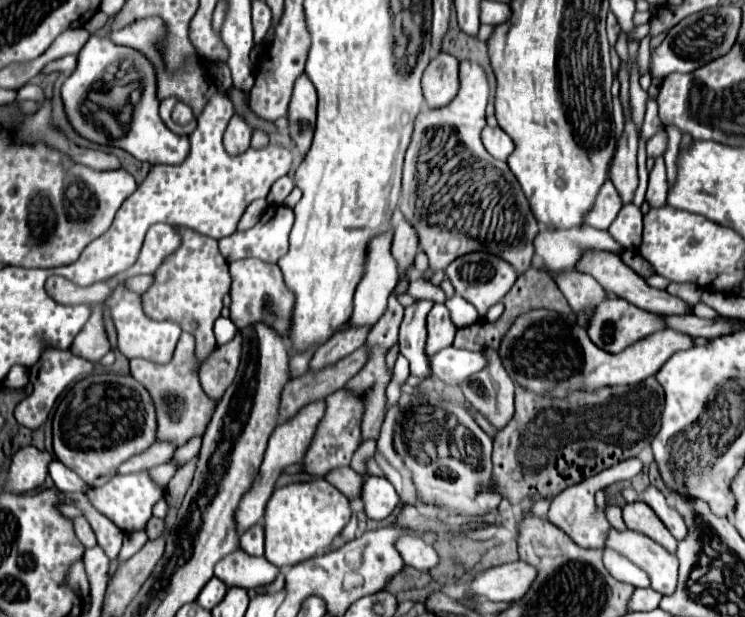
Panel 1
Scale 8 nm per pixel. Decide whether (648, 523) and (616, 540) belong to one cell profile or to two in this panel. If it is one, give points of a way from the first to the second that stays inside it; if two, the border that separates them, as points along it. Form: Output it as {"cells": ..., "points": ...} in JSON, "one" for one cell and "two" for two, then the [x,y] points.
{"cells":"two","points":[[627,528],[644,533],[644,535],[647,535],[650,539],[664,547],[665,550],[676,554]]}

